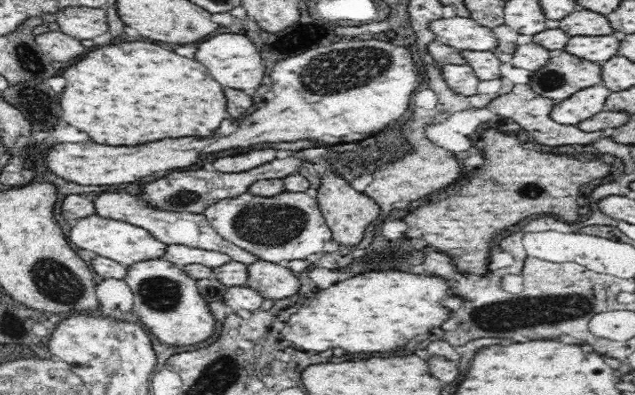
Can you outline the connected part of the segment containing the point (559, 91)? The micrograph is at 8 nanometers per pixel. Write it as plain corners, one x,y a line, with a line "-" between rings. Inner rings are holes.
563,51
559,56
550,57
549,61
541,69
532,72
529,85
535,93
549,98
554,102
560,102
561,100
571,97
580,89
601,84
601,81
601,64
581,57
575,57
573,54

